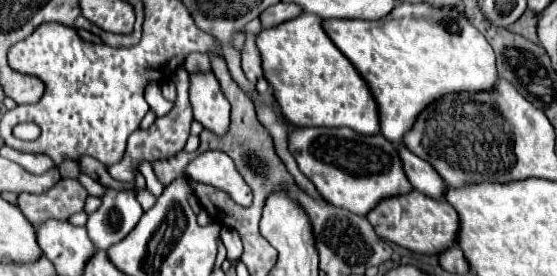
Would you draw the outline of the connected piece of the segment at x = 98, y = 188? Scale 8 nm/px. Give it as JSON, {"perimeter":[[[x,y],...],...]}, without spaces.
{"perimeter":[[[81,173],[78,177],[78,180],[82,184],[82,186],[88,191],[89,195],[99,198],[103,196],[105,192],[104,186],[93,180],[88,175]]]}

